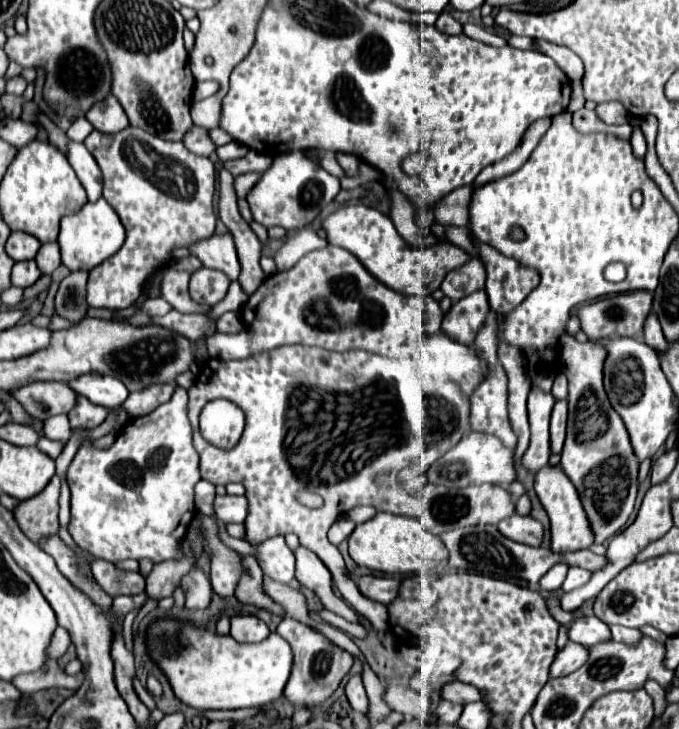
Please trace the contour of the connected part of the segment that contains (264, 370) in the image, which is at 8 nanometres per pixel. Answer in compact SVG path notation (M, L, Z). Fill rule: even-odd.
M443 333L421 335L413 345L407 345L405 351L395 357L373 355L371 351L363 349L333 353L307 345L285 345L243 361L207 359L201 363L199 375L189 389L189 421L193 425L193 445L201 457L201 477L211 483L243 483L247 489L245 497L249 501L249 515L245 519L247 539L251 543L259 543L275 535L297 533L301 545L317 553L317 557L327 565L343 599L359 615L363 615L375 631L385 631L389 621L387 607L367 599L357 589L345 569L339 549L329 543L327 531L337 515L357 505L373 505L377 511L417 517L415 505L399 505L395 501L399 487L381 487L375 483L375 477L379 473L411 467L419 457L423 457L423 465L431 465L445 451L449 451L467 431L465 399L479 385L483 375L485 367L479 355ZM217 397L231 399L245 411L245 431L231 451L213 447L199 433L199 413L205 403ZM301 491L321 495L325 505L321 509L301 505L297 499Z

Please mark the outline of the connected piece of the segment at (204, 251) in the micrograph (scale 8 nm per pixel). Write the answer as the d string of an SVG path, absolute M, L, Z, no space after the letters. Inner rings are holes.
M231 233L211 235L207 239L195 241L189 245L191 255L195 255L205 267L223 271L231 281L239 277L239 259Z

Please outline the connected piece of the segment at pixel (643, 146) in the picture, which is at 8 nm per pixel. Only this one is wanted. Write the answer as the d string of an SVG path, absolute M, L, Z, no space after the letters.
M633 127L633 133L631 133L631 147L633 147L633 155L635 157L645 157L647 153L647 141L645 141L645 135L641 131L641 127Z

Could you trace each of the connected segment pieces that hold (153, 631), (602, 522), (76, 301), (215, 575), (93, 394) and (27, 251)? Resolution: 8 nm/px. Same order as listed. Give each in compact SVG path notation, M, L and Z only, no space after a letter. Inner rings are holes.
M163 619L151 625L147 647L153 661L165 671L173 693L189 707L205 709L265 709L283 695L291 675L291 645L271 633L261 643L237 643L231 635L217 635L193 625Z
M567 335L559 347L561 363L569 379L569 423L563 453L552 454L549 465L559 465L575 485L591 531L595 545L603 545L609 537L621 531L633 511L637 497L637 469L639 463L633 455L627 429L621 417L611 407L605 387L603 387L603 363L607 357L607 347L599 341L577 341Z
M71 271L59 285L57 297L55 297L55 311L61 317L67 317L75 323L79 323L87 313L85 303L85 283L87 283L89 271Z
M201 515L203 519L203 527L207 531L207 539L209 539L209 545L213 549L213 559L211 559L211 583L213 583L213 591L219 595L219 597L229 597L235 592L235 585L241 577L241 559L235 551L227 549L219 537L217 537L217 527L213 523L213 519Z
M87 373L79 379L73 379L69 383L73 391L87 397L95 405L103 405L109 409L121 407L123 401L129 397L129 389L121 379L115 379L111 375L99 375L99 373Z
M15 231L15 233L9 235L5 249L7 249L7 253L9 253L15 261L25 261L25 259L33 259L33 257L37 255L39 247L41 247L39 239L35 239L35 237L29 235L29 233L23 233L23 231L19 233L19 231Z

